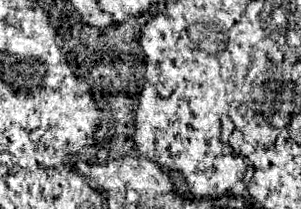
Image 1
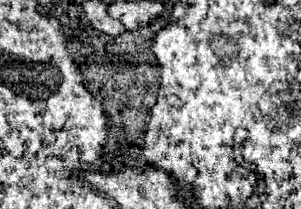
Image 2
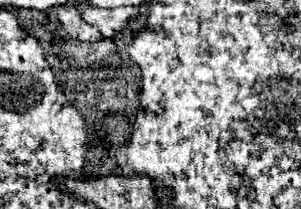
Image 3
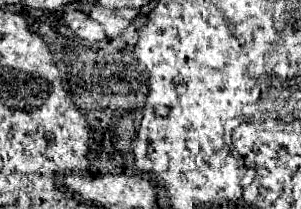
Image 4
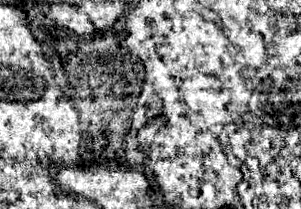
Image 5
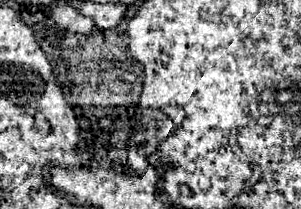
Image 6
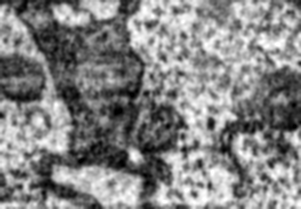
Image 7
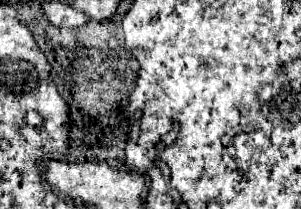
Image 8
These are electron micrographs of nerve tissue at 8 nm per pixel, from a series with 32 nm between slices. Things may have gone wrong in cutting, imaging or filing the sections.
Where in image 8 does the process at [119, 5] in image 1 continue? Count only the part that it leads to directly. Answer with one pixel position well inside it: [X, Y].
[99, 9]

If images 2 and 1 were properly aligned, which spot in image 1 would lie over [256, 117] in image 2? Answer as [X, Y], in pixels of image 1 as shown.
[242, 107]

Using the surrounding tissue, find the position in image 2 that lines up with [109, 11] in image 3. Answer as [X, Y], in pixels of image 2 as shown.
[130, 3]

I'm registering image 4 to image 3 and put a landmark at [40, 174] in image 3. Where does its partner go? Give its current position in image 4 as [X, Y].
[47, 173]

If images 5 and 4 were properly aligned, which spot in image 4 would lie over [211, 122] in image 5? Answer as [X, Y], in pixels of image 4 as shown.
[214, 118]

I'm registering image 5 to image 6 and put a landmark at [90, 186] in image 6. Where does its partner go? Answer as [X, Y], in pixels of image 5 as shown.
[89, 185]

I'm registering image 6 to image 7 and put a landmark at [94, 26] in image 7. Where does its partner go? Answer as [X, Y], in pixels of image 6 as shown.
[93, 31]

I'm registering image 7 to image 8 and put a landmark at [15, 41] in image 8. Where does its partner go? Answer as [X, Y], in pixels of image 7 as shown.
[16, 40]

